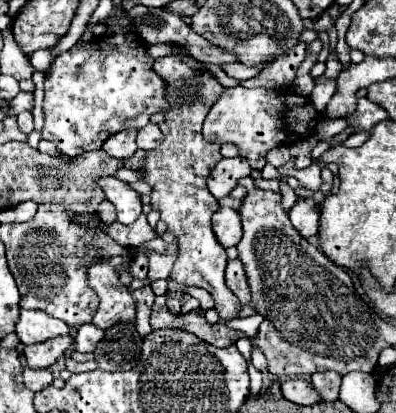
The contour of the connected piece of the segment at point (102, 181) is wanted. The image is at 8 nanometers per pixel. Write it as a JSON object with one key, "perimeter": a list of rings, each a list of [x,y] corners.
{"perimeter":[[[104,176],[104,178],[98,178],[98,188],[104,190],[106,198],[116,206],[116,212],[118,212],[118,222],[124,224],[124,226],[130,226],[138,220],[138,216],[142,214],[142,202],[140,202],[140,196],[126,184],[126,182],[120,182],[112,176]]]}

